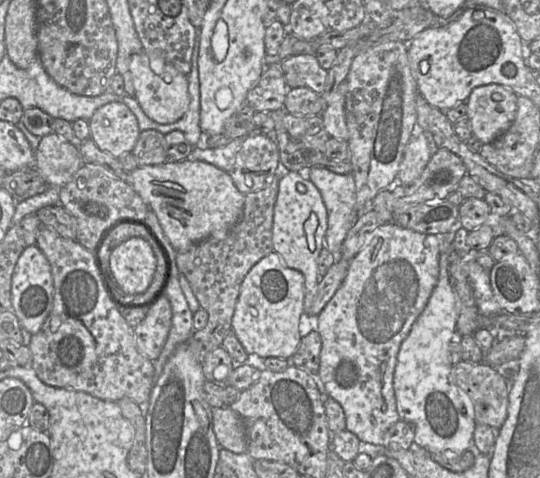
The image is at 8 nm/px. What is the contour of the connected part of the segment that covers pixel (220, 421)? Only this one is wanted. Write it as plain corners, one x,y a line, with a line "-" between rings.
230,407
212,408
212,425
221,448
233,453
247,451
247,436
242,418

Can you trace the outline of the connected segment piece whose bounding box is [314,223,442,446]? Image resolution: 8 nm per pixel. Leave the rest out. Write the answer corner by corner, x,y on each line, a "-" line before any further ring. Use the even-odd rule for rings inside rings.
392,223
379,226
350,261
342,284
314,319
314,328
322,341
317,380
324,393
343,408
346,430
362,442
383,446
386,431
400,420
393,387
397,355
437,284
441,236
419,233

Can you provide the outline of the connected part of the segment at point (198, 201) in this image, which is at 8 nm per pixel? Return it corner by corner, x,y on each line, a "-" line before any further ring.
185,159
139,166
127,173
125,181
156,214
177,252
185,252
202,241
224,240
243,214
245,195
235,187
226,171
204,161

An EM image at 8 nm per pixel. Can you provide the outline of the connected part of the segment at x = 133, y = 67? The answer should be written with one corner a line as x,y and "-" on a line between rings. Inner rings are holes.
141,52
131,56
129,71
134,86
134,98
143,112
159,124
171,124
178,121
188,110
190,97
188,93
188,76
179,72
155,54

